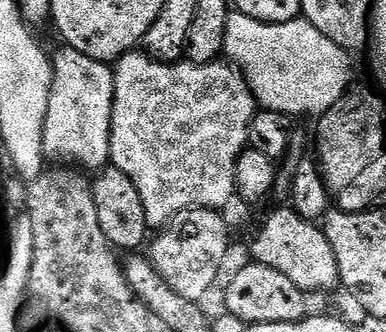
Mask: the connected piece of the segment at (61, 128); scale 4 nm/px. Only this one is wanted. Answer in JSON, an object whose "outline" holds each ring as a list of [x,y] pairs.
{"outline":[[[70,47],[64,50],[64,53],[54,54],[53,57],[49,107],[43,120],[41,149],[55,157],[82,161],[84,170],[99,171],[108,164],[111,156],[111,108],[115,98],[115,74],[110,64],[94,61],[89,55],[77,53]]]}

